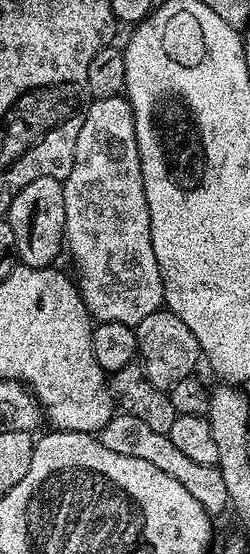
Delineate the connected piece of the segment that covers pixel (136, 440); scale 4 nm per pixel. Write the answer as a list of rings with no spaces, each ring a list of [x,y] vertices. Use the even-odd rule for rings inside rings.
[[[126,412],[114,414],[111,422],[101,428],[99,439],[103,446],[107,446],[107,450],[115,450],[115,454],[127,454],[127,458],[143,458],[143,462],[151,462],[151,466],[163,470],[163,474],[175,478],[175,482],[182,483],[191,496],[203,506],[205,512],[216,514],[229,508],[227,485],[223,482],[221,469],[187,458],[187,454],[181,453],[175,442],[171,442],[168,434],[151,430],[151,426],[147,426],[147,422],[141,421],[140,418]]]

